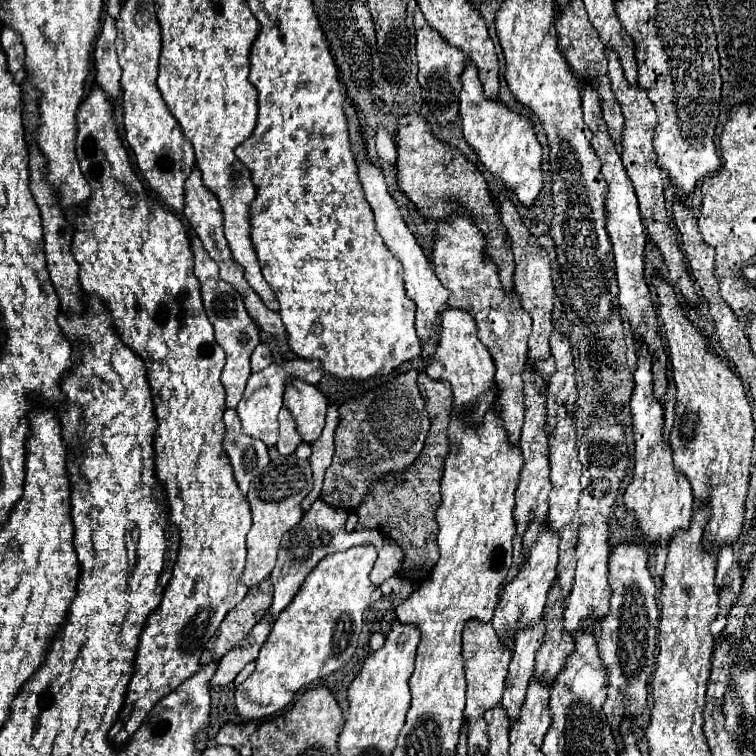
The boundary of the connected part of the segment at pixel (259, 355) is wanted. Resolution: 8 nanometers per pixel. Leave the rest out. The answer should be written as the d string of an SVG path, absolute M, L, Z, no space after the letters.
M260 343L252 353L252 371L260 371L260 369L268 367L272 361L274 361L274 357L272 357L270 347L266 343Z

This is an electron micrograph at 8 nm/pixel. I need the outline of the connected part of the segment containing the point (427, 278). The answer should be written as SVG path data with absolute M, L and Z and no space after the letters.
M352 139L352 151L356 155L356 163L358 163L358 177L360 177L360 183L364 187L364 193L366 193L366 199L374 211L374 217L376 217L376 229L378 233L382 235L386 247L392 251L394 257L400 259L400 263L404 265L404 283L406 283L406 295L414 299L416 303L416 333L420 337L420 341L428 341L436 331L438 331L438 325L440 325L440 313L442 309L446 307L446 301L450 297L450 291L438 281L438 277L434 275L434 269L432 265L428 263L424 251L420 249L420 245L416 243L414 235L410 233L410 229L406 227L400 211L398 211L398 205L396 201L390 197L388 193L388 185L384 181L384 175L380 171L380 167L372 165L366 157L366 151L364 151L364 145L362 143L356 143Z

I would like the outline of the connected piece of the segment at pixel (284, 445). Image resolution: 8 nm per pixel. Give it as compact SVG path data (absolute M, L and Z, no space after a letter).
M286 407L280 409L278 423L280 423L280 439L278 439L276 447L278 447L280 455L286 457L286 455L292 455L294 453L294 449L302 443L302 439L298 435L296 423L294 423L294 419L292 419L292 415L290 415L290 411Z

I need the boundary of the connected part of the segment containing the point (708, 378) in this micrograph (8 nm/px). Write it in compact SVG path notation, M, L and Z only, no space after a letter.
M660 277L654 279L654 287L658 291L660 315L666 327L670 365L678 391L674 427L670 433L674 467L690 481L696 503L710 509L710 521L702 539L704 549L720 549L734 545L744 531L744 503L750 485L754 441L752 411L742 381L708 349L704 335L684 317L672 287L660 281Z

